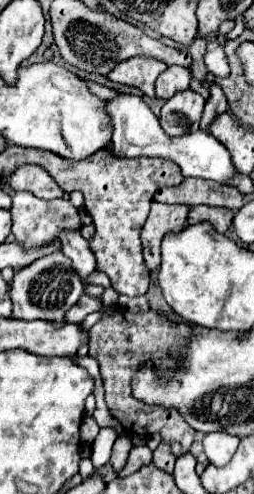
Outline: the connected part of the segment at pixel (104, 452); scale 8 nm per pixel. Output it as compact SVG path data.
M101 429L99 431L99 435L91 443L91 459L93 459L93 467L95 469L103 467L109 461L111 447L113 447L115 439L117 439L117 433L113 429Z

